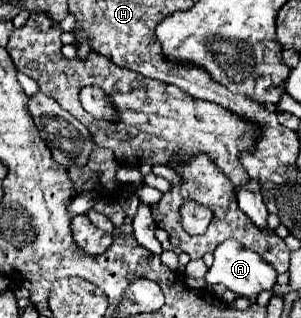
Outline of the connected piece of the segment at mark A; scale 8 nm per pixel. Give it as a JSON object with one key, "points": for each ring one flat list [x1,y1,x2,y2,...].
{"points":[[228,239,216,247,214,265,208,269,204,279,210,285,222,283,240,297,256,297,260,291,272,289,276,285,276,277,278,277,278,273,274,271,274,267,270,267,258,253,254,253,252,249,246,249,244,245,240,245,234,239]]}

